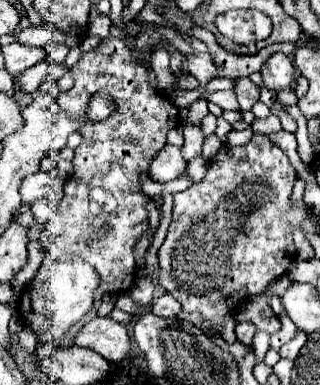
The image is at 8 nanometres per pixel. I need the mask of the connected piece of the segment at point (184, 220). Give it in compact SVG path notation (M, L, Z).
M254 134L244 146L232 148L224 144L208 162L204 180L194 182L184 192L174 194L172 222L158 252L158 282L182 304L184 312L198 312L202 316L208 334L220 336L224 322L232 318L232 310L236 310L238 302L262 294L264 288L282 276L294 262L296 248L292 240L292 226L282 220L282 212L292 206L292 188L294 168L284 150L268 136Z

